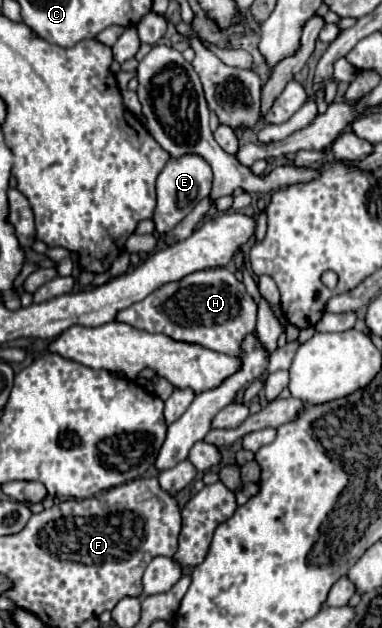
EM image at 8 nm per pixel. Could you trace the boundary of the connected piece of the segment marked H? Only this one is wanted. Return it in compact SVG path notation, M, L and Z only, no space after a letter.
M211 268L193 272L179 282L171 282L149 294L145 300L121 310L117 320L147 332L161 332L175 340L201 344L223 352L227 356L241 354L239 344L245 334L255 330L257 302L247 294L245 284L239 282L227 268Z

